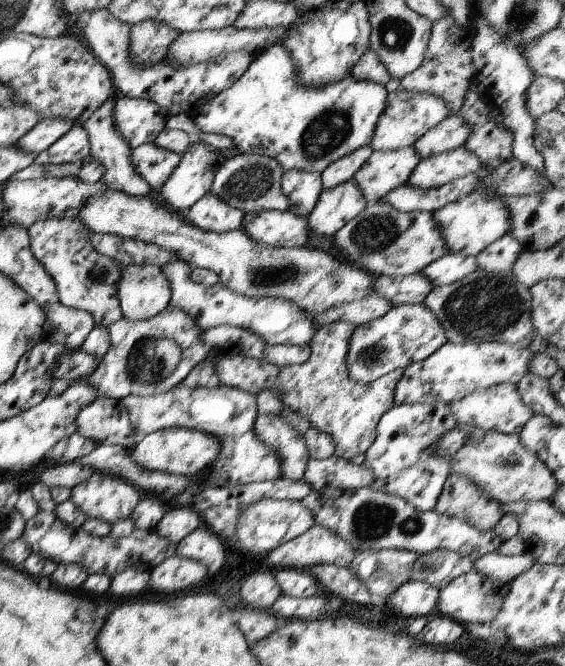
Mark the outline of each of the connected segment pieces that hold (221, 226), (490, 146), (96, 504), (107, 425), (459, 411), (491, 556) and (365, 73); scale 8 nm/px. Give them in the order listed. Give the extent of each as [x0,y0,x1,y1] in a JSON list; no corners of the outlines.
[[183,192,244,234],[458,86,511,168],[68,472,141,526],[75,397,137,446],[448,384,532,435],[472,552,535,582],[350,50,400,94]]

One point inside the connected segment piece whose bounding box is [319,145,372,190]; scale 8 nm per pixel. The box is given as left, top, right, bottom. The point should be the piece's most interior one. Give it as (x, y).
(341, 170)

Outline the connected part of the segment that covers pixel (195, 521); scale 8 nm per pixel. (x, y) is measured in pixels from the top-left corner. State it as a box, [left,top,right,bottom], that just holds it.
[154,506,200,544]

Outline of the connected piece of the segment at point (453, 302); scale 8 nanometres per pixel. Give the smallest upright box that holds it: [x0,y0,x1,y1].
[423,272,536,348]

